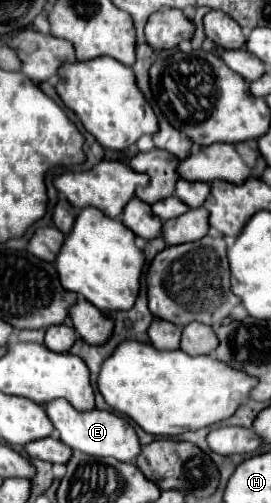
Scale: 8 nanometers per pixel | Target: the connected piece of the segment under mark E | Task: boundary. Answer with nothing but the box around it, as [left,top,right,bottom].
[42,399,140,463]

